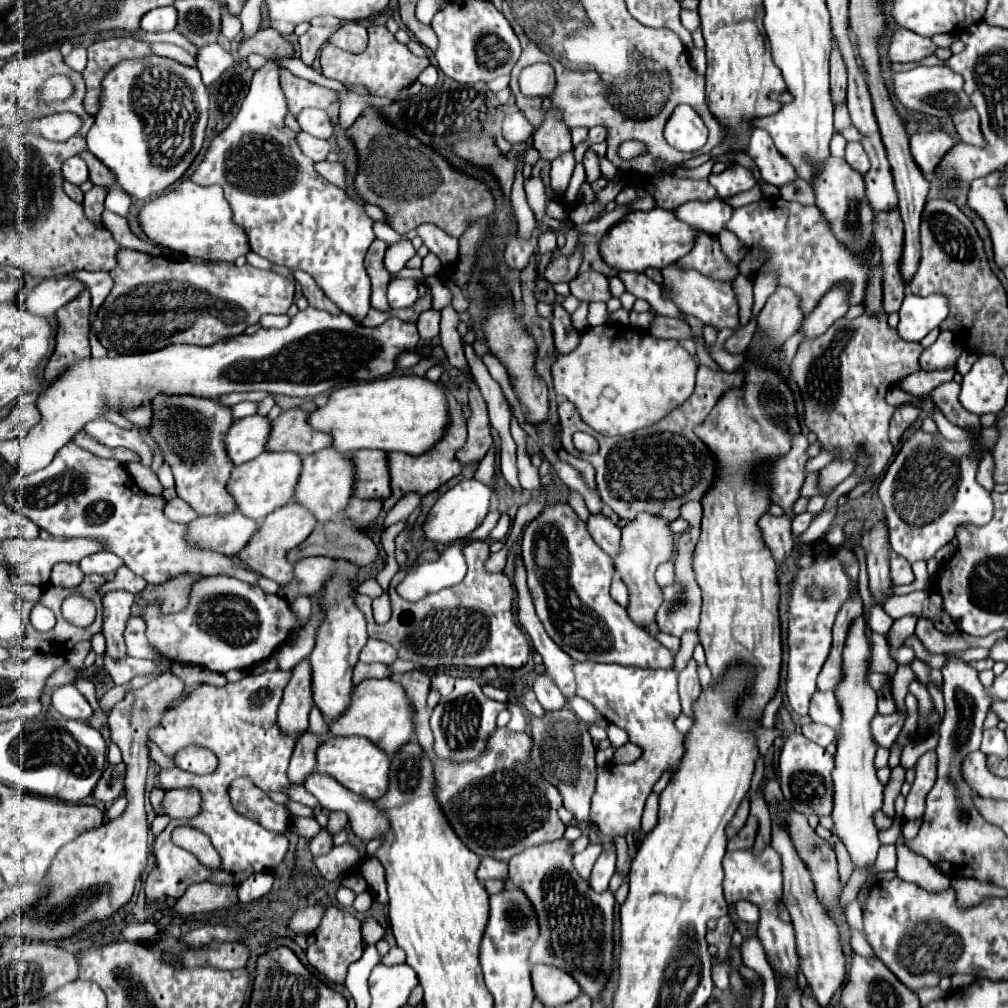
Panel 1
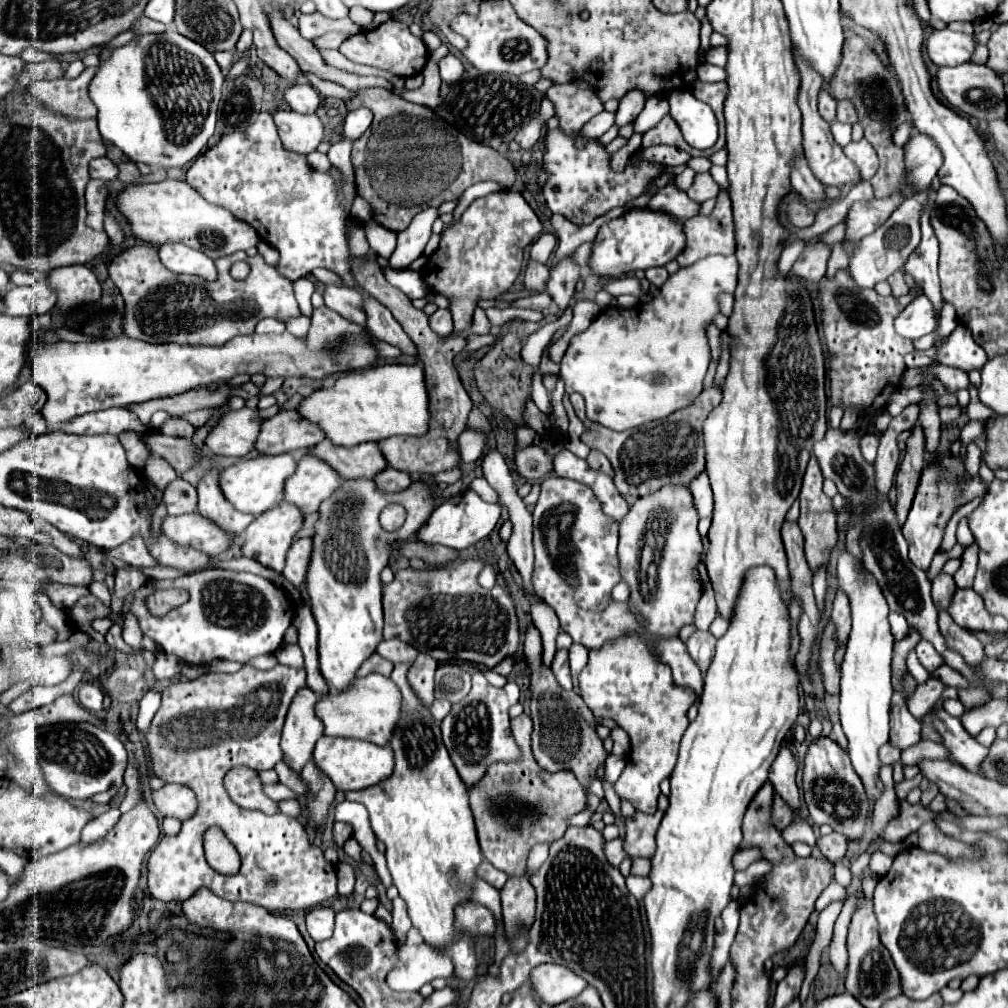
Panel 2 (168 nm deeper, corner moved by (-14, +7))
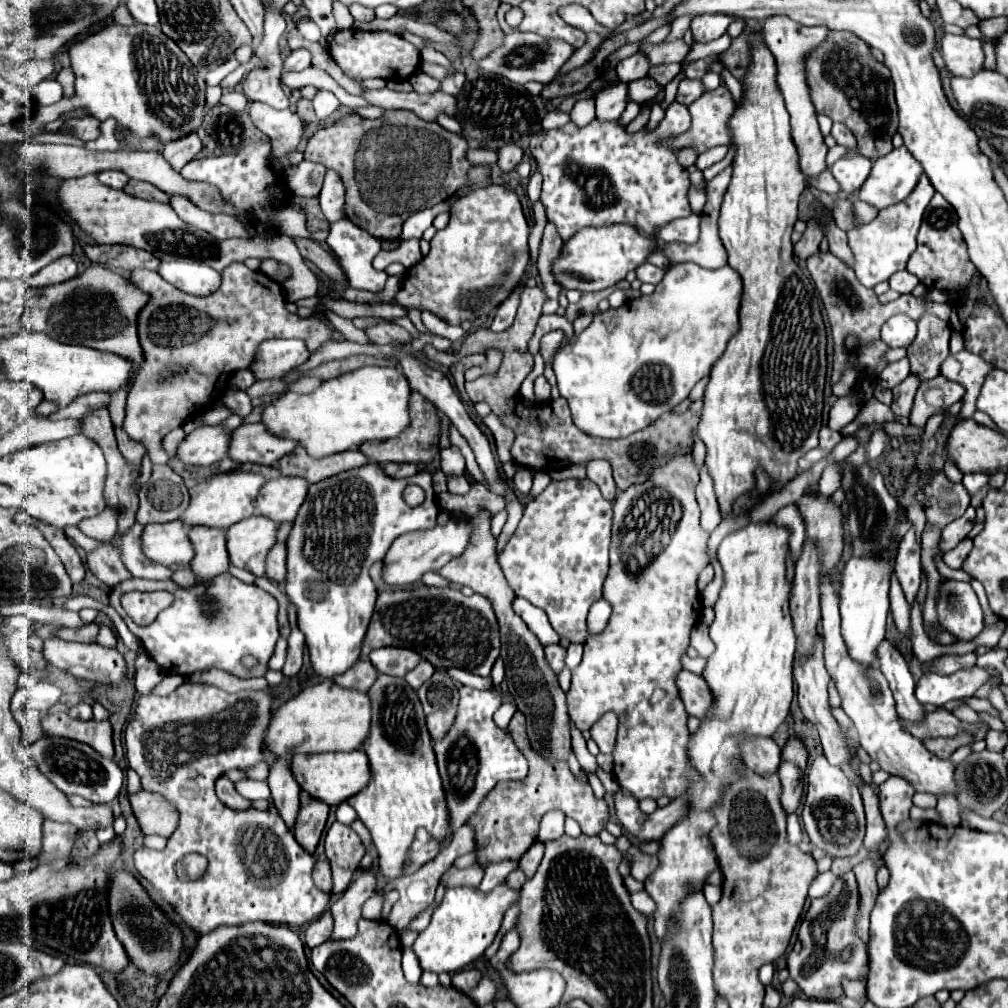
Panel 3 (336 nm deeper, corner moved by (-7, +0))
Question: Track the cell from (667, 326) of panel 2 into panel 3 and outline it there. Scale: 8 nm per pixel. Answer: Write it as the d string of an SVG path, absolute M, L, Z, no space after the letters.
M696 264L670 266L662 282L656 284L652 296L642 296L636 302L624 302L616 310L606 310L594 316L592 324L582 330L576 340L568 340L554 356L554 374L558 378L560 396L568 400L574 424L596 438L624 438L644 430L664 412L670 412L698 380L710 374L712 364L724 352L728 340L738 330L742 280L736 270L722 266L708 270Z

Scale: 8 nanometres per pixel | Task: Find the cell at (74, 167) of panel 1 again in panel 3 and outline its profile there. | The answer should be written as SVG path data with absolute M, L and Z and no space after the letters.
M102 170L102 172L96 172L96 178L98 178L98 182L102 182L104 186L118 188L118 190L122 190L122 188L126 186L126 182L130 180L124 172L118 172L118 170Z

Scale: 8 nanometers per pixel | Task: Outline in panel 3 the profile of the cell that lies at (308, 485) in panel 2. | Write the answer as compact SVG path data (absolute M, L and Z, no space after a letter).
M276 476L268 480L260 490L260 498L256 498L256 514L276 522L294 522L308 496L308 486L308 480L300 476Z

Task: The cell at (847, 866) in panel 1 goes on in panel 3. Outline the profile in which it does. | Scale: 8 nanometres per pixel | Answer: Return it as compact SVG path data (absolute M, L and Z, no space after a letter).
M842 980L842 988L844 988L844 996L850 996L850 998L860 998L860 994L866 992L860 980Z

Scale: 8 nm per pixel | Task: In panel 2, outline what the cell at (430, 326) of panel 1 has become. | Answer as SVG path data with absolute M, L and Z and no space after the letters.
M437 309L433 315L429 315L429 325L437 335L449 335L453 331L453 319L449 309Z

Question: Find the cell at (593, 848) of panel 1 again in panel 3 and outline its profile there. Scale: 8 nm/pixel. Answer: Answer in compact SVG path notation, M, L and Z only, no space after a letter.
M636 844L626 852L626 858L630 864L630 874L636 880L644 880L656 868L656 856L644 854Z

